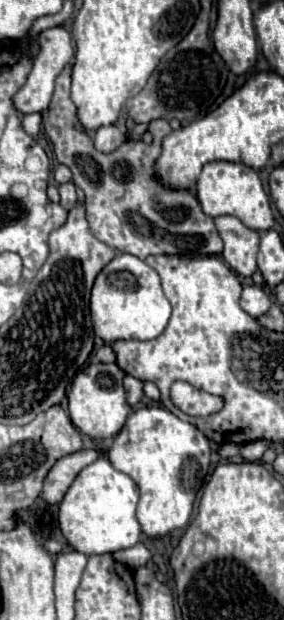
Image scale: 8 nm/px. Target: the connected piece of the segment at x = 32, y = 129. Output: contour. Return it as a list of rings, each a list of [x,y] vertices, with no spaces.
[[[26,114],[24,120],[22,120],[22,128],[24,128],[28,134],[32,134],[32,136],[38,134],[40,124],[42,124],[42,116],[40,116],[40,114]]]

